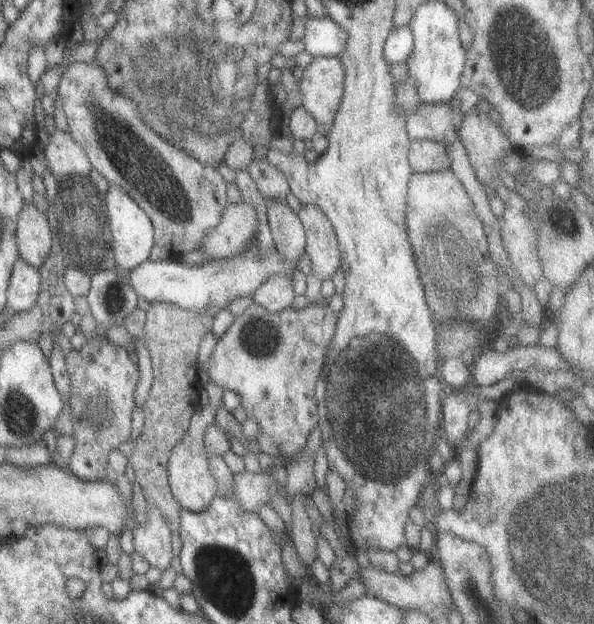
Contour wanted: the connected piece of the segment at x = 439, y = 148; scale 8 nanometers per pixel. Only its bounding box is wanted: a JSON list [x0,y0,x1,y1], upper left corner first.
[407,140,449,172]

